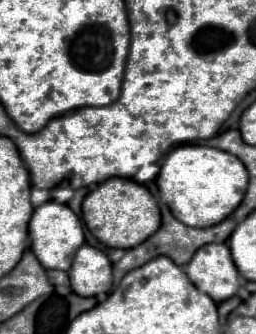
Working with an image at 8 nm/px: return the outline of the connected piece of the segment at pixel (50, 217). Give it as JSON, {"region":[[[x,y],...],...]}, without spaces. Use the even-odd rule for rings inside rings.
{"region":[[[48,200],[42,206],[38,206],[32,214],[30,244],[32,244],[32,252],[38,256],[40,264],[46,270],[52,270],[52,268],[68,270],[72,264],[72,258],[74,258],[74,252],[84,244],[82,222],[66,204],[58,204],[54,200]]]}

